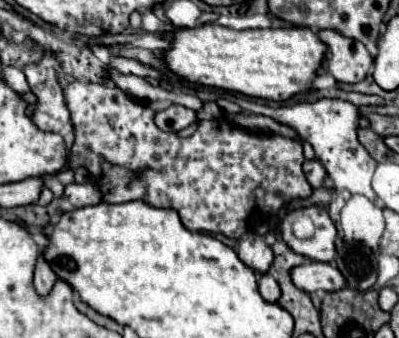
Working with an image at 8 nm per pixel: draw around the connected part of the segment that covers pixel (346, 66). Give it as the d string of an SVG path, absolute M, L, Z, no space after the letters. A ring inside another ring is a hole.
M330 30L318 32L318 38L326 44L322 70L334 76L336 82L358 84L368 76L372 68L372 58L364 44L358 44L356 40L346 40L344 36L338 36L338 32Z

